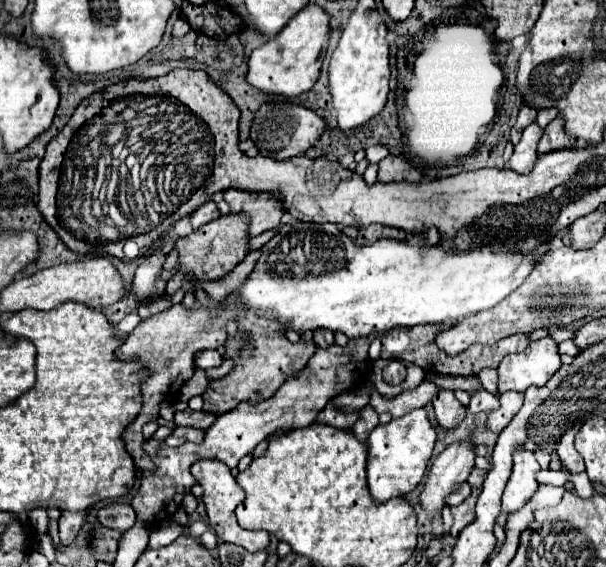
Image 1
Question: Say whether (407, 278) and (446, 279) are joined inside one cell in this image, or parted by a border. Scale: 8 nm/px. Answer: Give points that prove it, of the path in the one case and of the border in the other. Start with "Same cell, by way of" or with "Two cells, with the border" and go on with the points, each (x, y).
Same cell, by way of (427, 273)

